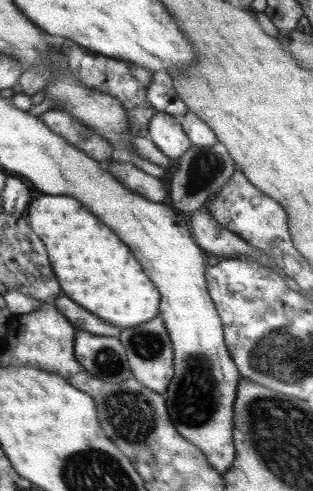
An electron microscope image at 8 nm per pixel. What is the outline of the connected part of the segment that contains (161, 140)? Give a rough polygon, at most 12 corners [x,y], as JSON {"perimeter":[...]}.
{"perimeter":[[157,111],[148,136],[168,159],[192,146],[179,122]]}

